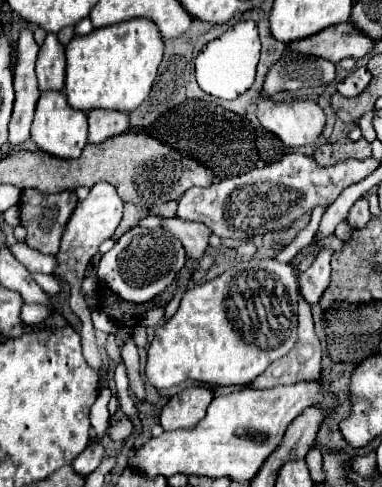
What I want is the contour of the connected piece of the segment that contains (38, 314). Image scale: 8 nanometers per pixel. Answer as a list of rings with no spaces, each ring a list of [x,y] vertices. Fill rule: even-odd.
[[[25,304],[23,310],[21,310],[21,318],[23,318],[25,324],[43,322],[49,314],[51,314],[51,310],[47,310],[47,308],[41,306],[41,304]]]

